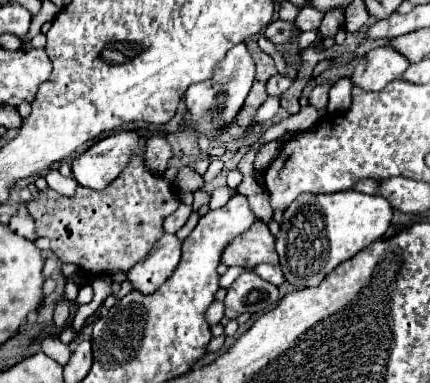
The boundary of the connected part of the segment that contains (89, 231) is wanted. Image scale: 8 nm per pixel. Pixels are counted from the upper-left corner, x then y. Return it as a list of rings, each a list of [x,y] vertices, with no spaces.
[[[134,160],[118,176],[112,184],[108,184],[104,190],[90,190],[90,188],[78,188],[74,196],[62,196],[50,188],[38,192],[38,196],[30,198],[26,208],[30,216],[36,222],[38,236],[46,236],[52,240],[52,250],[62,262],[78,264],[80,268],[88,272],[128,272],[134,264],[138,264],[154,246],[158,236],[164,234],[162,222],[168,214],[172,214],[180,200],[176,192],[172,192],[172,184],[164,182],[162,176],[150,174],[144,166],[144,160]]]

